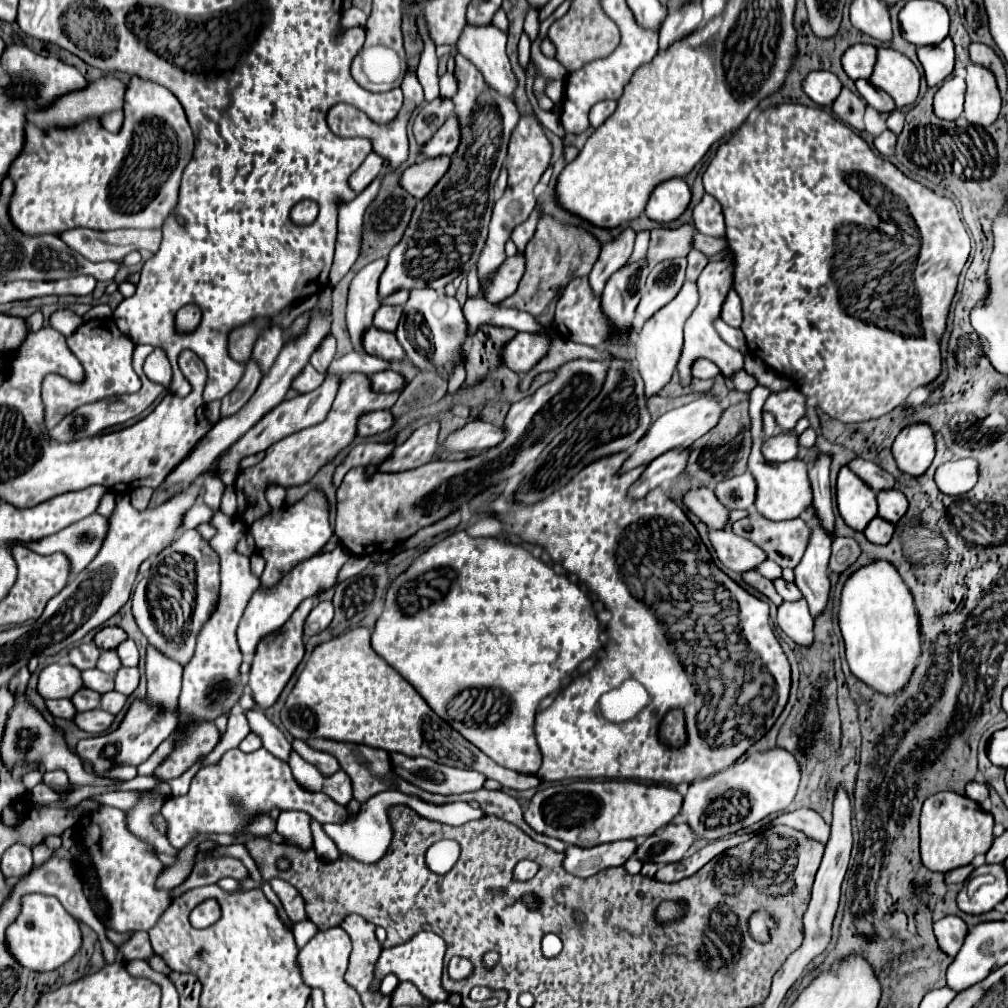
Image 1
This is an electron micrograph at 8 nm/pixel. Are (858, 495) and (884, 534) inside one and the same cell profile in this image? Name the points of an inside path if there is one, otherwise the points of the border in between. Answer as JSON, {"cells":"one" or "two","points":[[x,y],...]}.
{"cells":"two","points":[[864,532],[866,530],[866,527],[868,527],[868,525],[870,524],[870,521],[872,521],[872,519],[875,519],[878,516]]}

